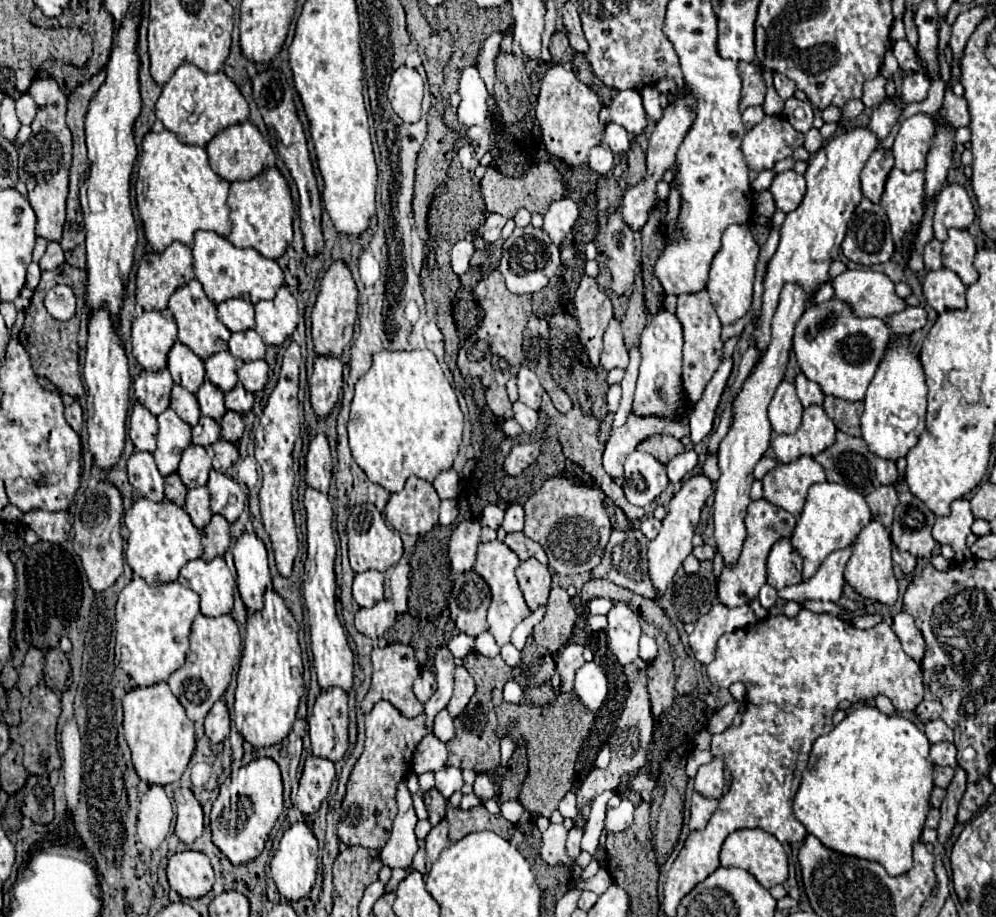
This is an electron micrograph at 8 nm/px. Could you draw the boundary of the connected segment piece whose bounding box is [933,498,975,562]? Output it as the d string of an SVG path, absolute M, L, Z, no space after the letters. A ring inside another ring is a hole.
M959 498L951 504L951 514L945 518L937 518L937 522L933 526L933 538L939 544L949 544L955 550L957 562L963 562L965 558L971 556L965 546L965 538L971 532L973 520L975 520L975 516L971 512L969 500Z

